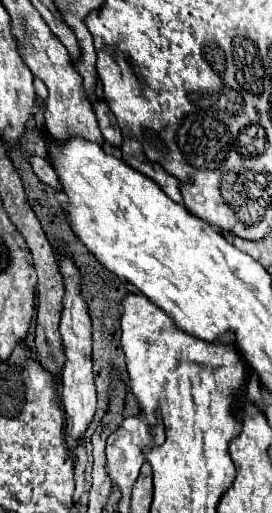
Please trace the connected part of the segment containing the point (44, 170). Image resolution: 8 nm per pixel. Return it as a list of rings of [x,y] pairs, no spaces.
[[[32,157],[30,159],[30,163],[32,163],[32,169],[34,169],[34,173],[46,183],[46,185],[50,185],[50,187],[54,187],[54,189],[60,189],[60,181],[58,181],[58,175],[56,175],[56,171],[52,169],[52,165],[48,163],[48,159],[42,159],[42,157]]]

